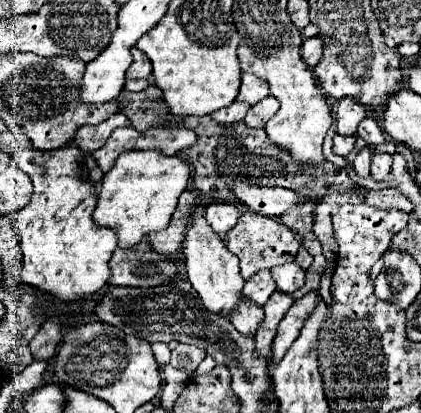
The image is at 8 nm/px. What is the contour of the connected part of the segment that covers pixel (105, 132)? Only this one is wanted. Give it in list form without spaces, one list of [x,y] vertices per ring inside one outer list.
[[[115,113],[107,121],[101,121],[99,125],[83,125],[83,129],[79,129],[79,133],[75,133],[73,139],[85,153],[89,153],[105,145],[113,129],[125,127],[125,125],[131,125],[129,119],[123,113]]]

